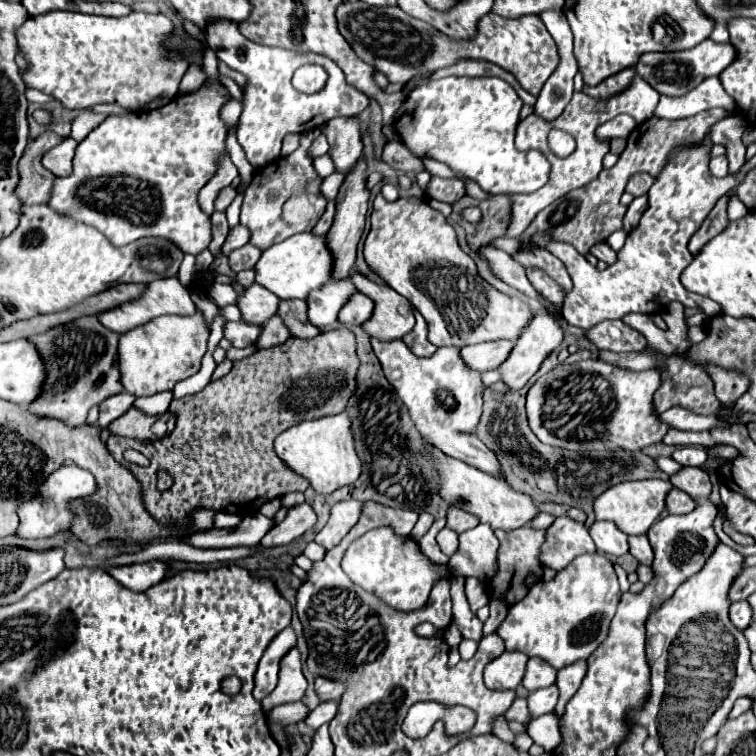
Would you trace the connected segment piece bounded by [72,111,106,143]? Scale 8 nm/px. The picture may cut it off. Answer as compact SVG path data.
M84 111L84 113L78 115L78 117L74 119L74 123L72 123L72 137L80 143L90 131L94 131L94 129L102 123L104 117L106 117L106 115L98 115L98 113L92 113L92 111Z

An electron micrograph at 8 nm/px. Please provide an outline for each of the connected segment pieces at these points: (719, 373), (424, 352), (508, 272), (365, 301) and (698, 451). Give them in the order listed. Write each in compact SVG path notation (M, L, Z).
M708 367L708 373L716 383L716 397L724 403L724 407L732 405L750 385L748 377L740 375L738 371L728 371L722 367Z
M414 309L414 317L416 317L416 325L414 329L402 337L402 341L408 345L408 349L418 355L418 357L430 357L436 353L436 345L432 345L428 339L426 339L426 321L424 317Z
M486 245L486 247L480 249L480 255L484 255L484 259L488 261L490 269L494 271L494 275L498 275L504 283L516 287L518 291L522 291L530 299L540 301L540 295L536 295L536 289L532 287L532 283L528 283L526 269L522 265L518 265L508 253Z
M354 293L344 307L338 313L338 321L342 325L362 325L370 315L372 315L372 301L362 295L362 293Z
M680 447L672 453L672 459L676 459L678 463L686 465L702 465L706 461L706 449L704 447Z

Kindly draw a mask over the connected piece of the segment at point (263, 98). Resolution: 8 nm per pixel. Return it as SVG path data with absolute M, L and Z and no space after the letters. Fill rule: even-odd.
M220 19L208 23L206 43L218 55L218 59L222 59L230 69L236 68L238 73L246 77L246 85L242 87L242 115L238 123L238 143L242 145L246 159L254 169L260 169L280 157L282 139L288 133L304 133L304 129L310 129L312 121L316 123L316 119L318 127L322 127L324 123L336 117L356 117L370 103L370 99L362 91L346 83L344 73L332 59L324 55L302 55L296 51L284 51L252 43L240 34L238 23L234 21ZM306 63L320 65L328 71L324 91L304 95L292 87L290 79L294 71Z

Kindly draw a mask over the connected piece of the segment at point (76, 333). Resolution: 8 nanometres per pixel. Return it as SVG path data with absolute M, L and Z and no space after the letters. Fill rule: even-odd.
M84 315L66 325L52 327L46 333L26 337L42 355L46 369L46 379L38 399L26 405L26 409L44 419L60 419L62 423L68 423L68 427L84 425L86 415L94 405L100 405L110 395L122 391L116 363L118 337L120 335L114 331L102 327L94 315Z

